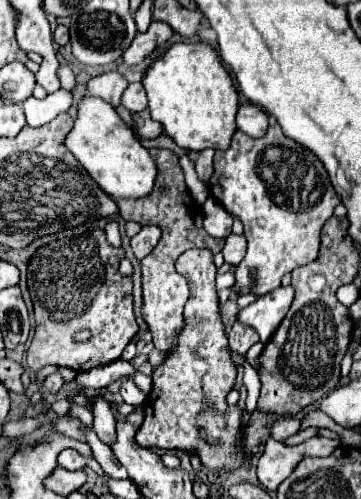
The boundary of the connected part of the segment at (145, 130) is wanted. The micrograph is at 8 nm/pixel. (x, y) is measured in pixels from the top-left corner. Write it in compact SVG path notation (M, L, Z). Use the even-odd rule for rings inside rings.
M144 110L140 114L132 114L132 122L134 122L134 132L140 138L156 138L162 134L162 126L150 118L148 110Z

